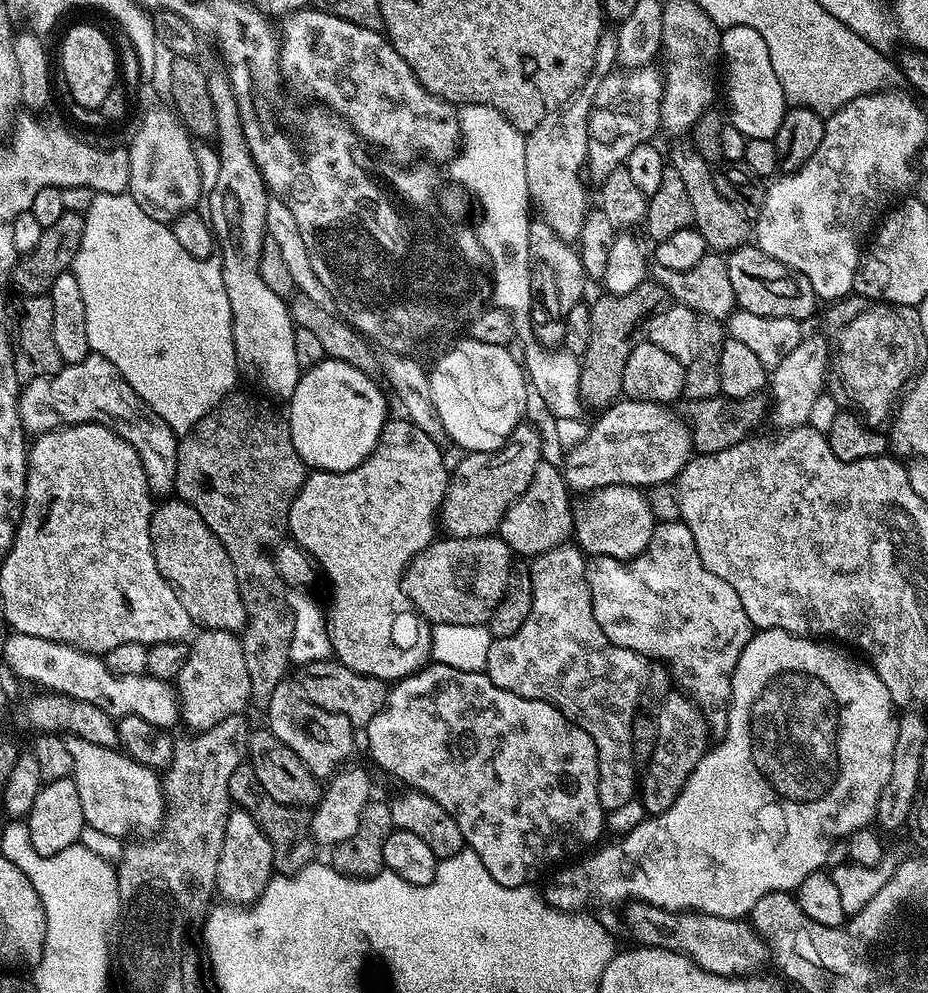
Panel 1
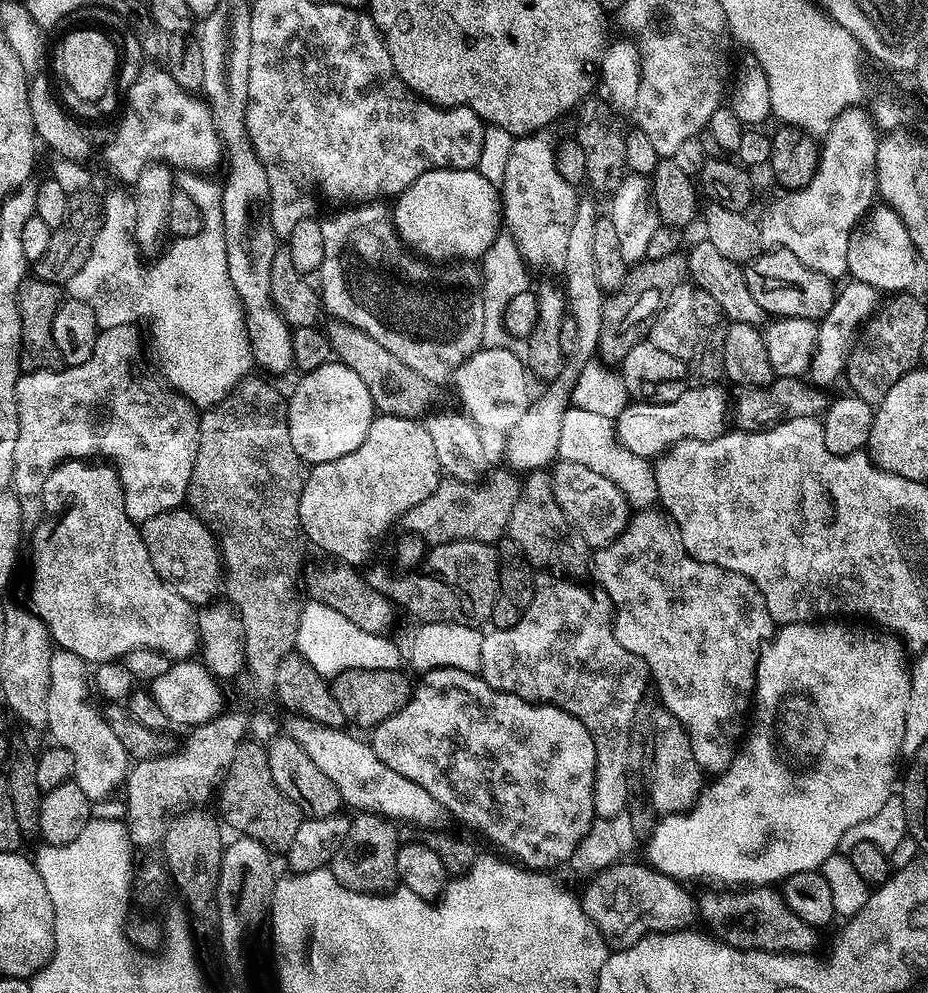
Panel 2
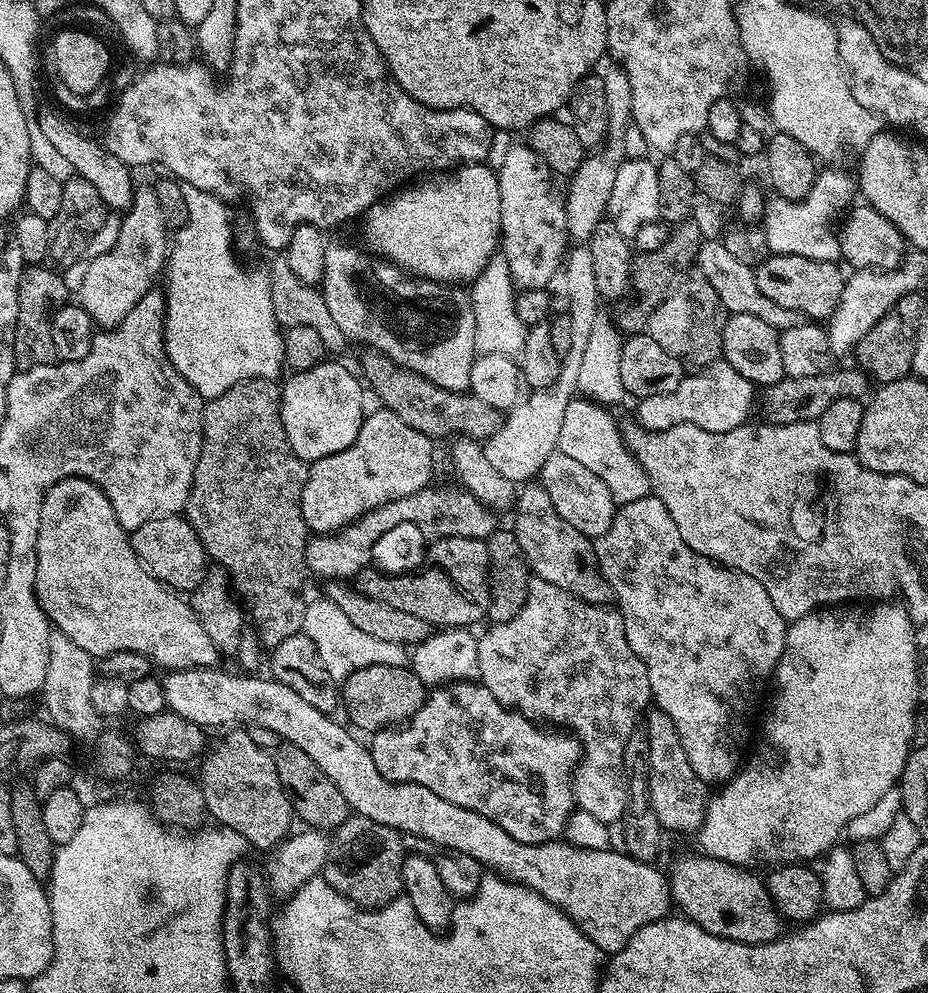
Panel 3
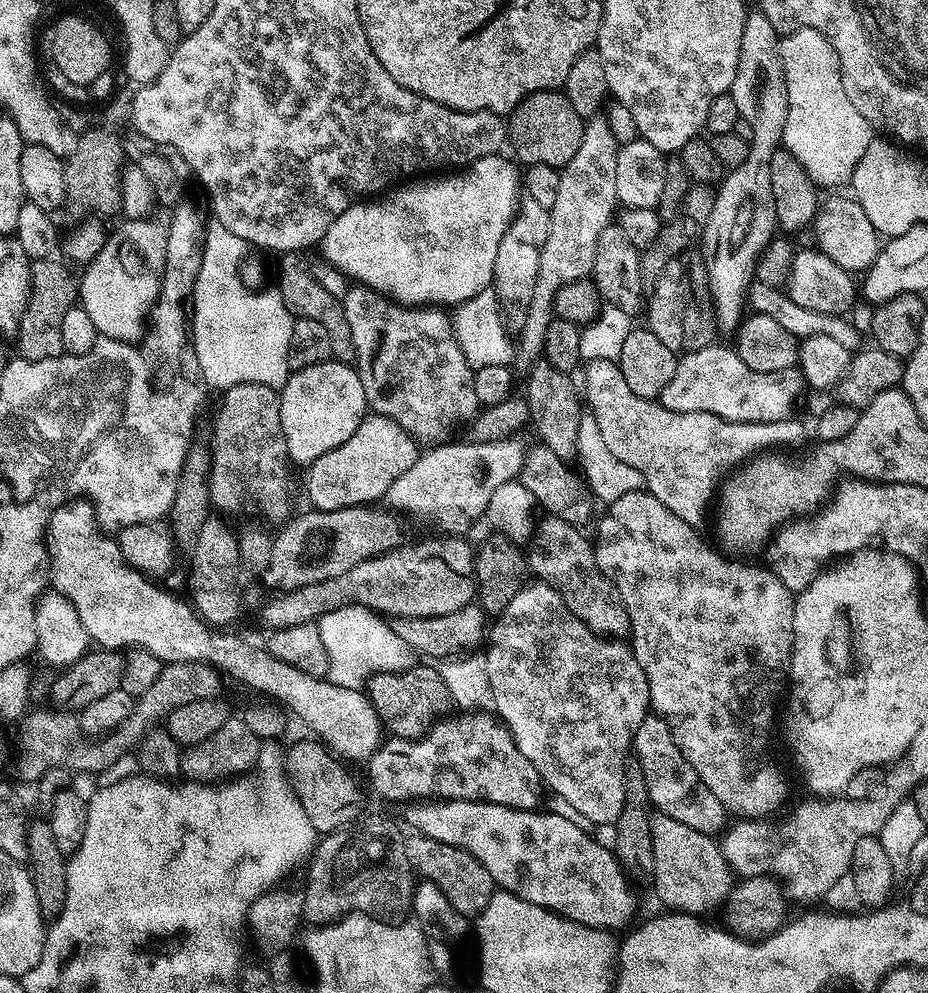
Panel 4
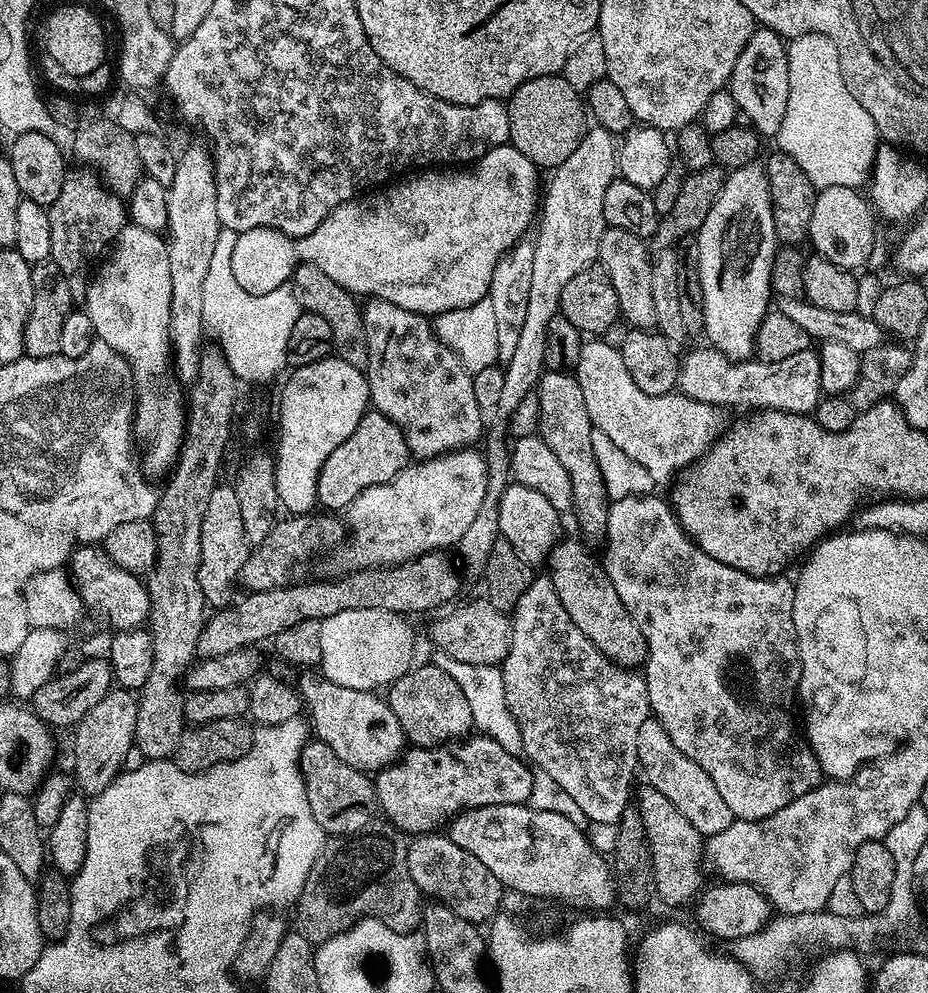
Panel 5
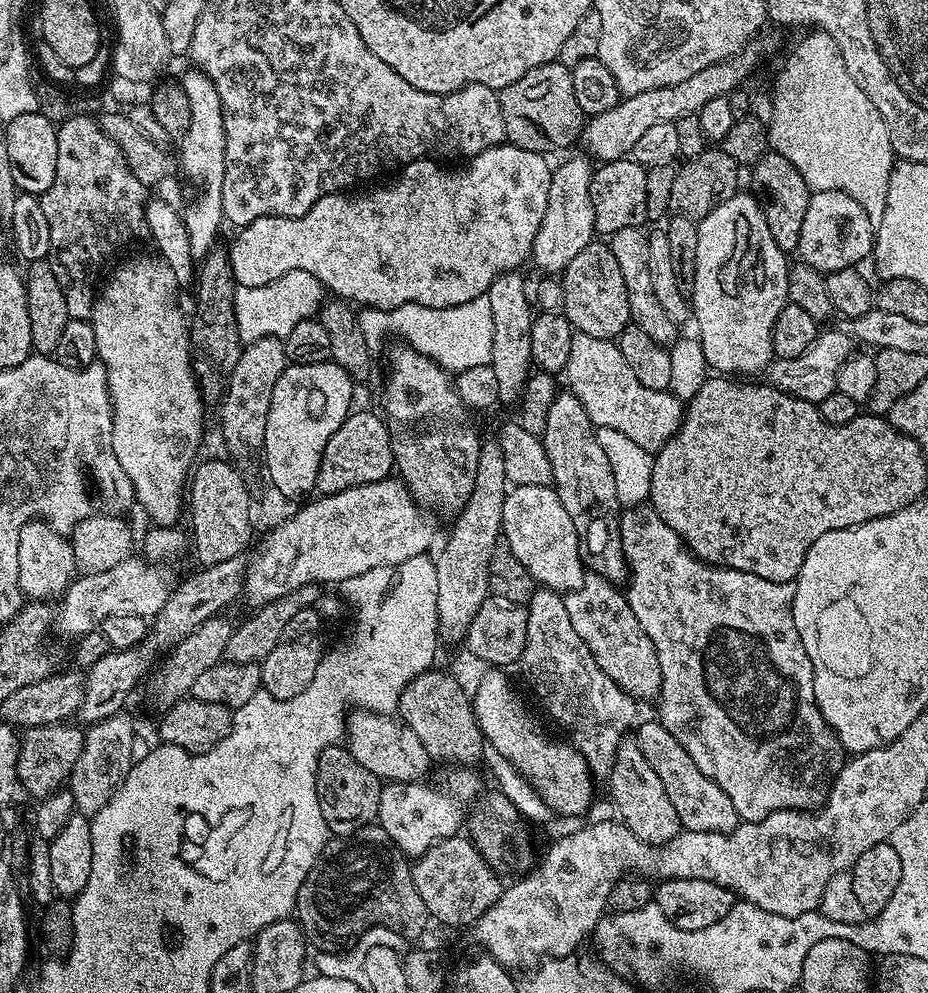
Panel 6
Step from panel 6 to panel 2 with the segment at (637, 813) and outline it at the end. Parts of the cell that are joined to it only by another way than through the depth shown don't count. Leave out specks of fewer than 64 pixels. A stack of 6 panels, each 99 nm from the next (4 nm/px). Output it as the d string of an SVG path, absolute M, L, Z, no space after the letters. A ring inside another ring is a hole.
M752 886L747 890L737 891L735 894L724 894L728 896L700 896L698 900L698 912L701 917L704 916L708 919L708 924L712 929L710 929L711 935L713 937L719 938L723 943L728 944L732 948L747 948L753 952L783 952L785 954L808 954L813 951L812 947L816 944L816 936L818 936L817 929L810 927L806 922L802 922L802 918L798 918L798 914L794 914L794 910L790 910L788 903L784 901L783 891L777 890L772 886Z

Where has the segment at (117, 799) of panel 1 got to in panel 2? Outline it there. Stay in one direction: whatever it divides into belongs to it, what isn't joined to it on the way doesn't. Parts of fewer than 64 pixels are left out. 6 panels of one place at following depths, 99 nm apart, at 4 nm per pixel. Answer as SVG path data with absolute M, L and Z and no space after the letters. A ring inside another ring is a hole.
M56 648L50 658L49 698L47 707L47 735L52 735L51 743L57 748L70 750L74 754L74 779L78 786L82 786L82 794L93 802L104 800L116 787L125 783L130 767L130 757L126 750L122 750L122 742L110 731L98 708L88 701L88 688L90 692L90 665L88 661L78 658L65 648Z

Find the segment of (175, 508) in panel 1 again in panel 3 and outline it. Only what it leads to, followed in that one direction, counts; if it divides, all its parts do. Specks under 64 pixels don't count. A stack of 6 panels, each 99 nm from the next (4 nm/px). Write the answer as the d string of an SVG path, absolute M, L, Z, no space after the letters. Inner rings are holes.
M183 515L163 516L131 529L130 539L134 554L146 566L146 570L161 584L180 594L190 594L201 582L210 567L210 557L203 542Z

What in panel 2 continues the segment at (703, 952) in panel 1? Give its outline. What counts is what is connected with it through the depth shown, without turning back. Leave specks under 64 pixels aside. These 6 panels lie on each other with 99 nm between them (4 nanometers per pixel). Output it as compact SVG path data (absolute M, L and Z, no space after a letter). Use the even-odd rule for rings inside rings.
M617 862L599 872L590 888L582 892L582 903L586 914L598 926L613 949L634 946L643 936L656 932L683 932L691 929L698 920L698 900L687 892L678 880L641 864Z

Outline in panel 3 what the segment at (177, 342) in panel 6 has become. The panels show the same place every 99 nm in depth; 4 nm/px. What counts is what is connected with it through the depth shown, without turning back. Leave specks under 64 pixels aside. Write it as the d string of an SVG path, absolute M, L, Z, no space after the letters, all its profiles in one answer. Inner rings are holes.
M137 187L132 207L123 213L118 242L105 256L92 256L87 261L84 281L80 284L80 307L90 314L92 323L104 330L121 324L134 306L153 287L152 279L163 273L170 255L170 232L164 223L164 211L158 202L155 187Z

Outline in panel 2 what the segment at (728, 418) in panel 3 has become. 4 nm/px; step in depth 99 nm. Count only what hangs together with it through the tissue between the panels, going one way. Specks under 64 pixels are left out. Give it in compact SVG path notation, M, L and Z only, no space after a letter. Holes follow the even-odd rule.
M719 383L689 386L682 398L665 404L629 402L614 420L616 439L621 447L638 456L659 457L684 440L712 440L726 431L726 404Z

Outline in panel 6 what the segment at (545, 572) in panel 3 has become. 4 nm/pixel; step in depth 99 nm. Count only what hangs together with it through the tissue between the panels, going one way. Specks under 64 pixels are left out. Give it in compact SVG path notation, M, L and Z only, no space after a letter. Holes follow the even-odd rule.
M588 574L576 588L563 593L563 598L566 614L570 614L570 622L578 634L578 638L582 638L582 642L586 642L590 654L594 654L594 662L598 662L598 666L602 666L602 674L614 678L614 682L618 682L622 691L630 694L632 699L637 702L659 701L662 666L658 666L658 654L654 650L654 642L650 642L650 634L646 634L646 630L642 630L642 622L638 622L638 618L634 618L634 610L630 610L627 595L606 578Z

